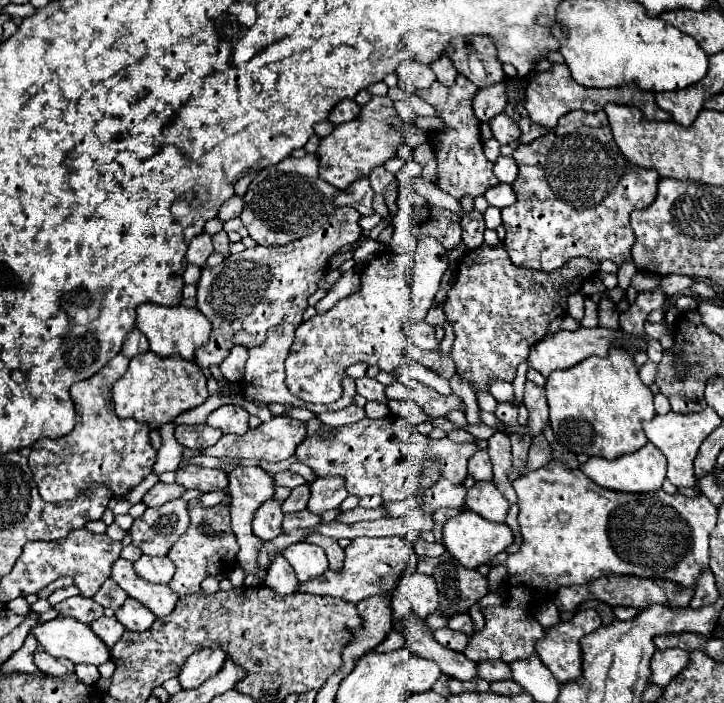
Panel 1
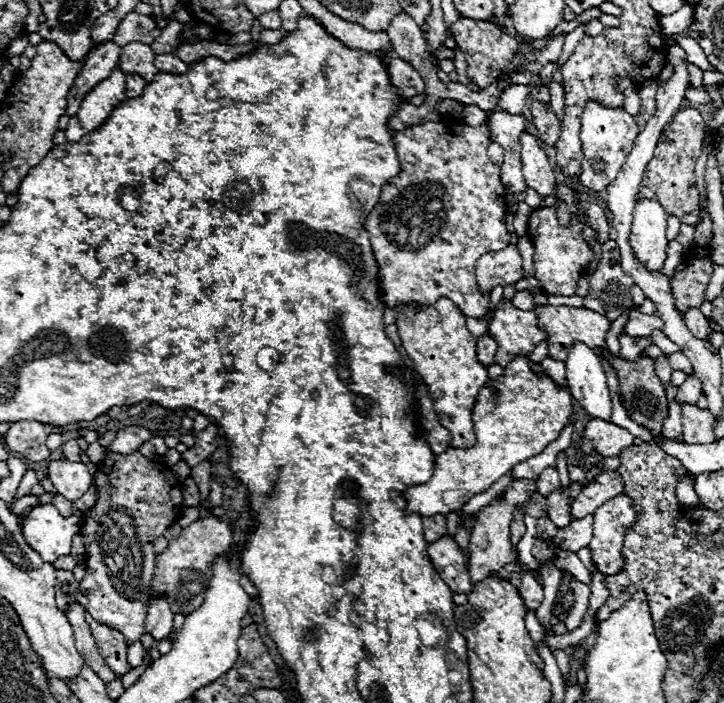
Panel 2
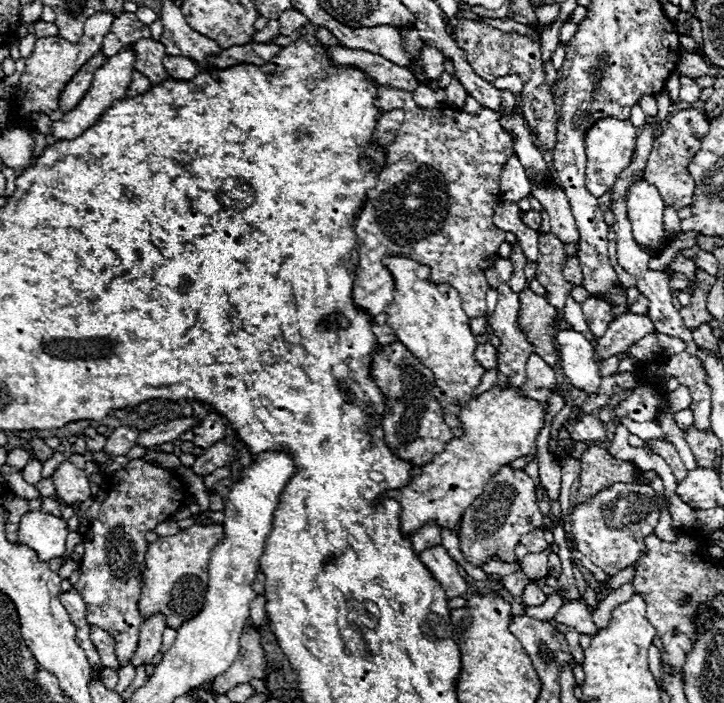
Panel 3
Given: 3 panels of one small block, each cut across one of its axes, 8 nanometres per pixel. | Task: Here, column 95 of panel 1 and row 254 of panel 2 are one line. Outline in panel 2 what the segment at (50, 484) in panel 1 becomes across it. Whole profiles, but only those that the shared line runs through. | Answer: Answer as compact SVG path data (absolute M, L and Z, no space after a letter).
M452 120L450 126L446 122L426 122L394 134L402 174L384 186L378 206L364 220L364 226L370 232L374 256L380 266L380 280L386 296L384 302L388 308L410 300L432 306L436 300L448 298L466 316L480 318L488 312L490 298L478 292L474 264L482 254L498 252L510 244L510 232L504 224L506 188L500 180L500 168L486 156L488 144L490 134L486 124L470 128Z

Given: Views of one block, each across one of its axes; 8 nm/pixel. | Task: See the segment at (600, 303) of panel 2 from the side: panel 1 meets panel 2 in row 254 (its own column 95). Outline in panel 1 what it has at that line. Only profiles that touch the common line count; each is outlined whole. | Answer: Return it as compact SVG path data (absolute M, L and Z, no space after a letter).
M72 596L66 602L60 602L56 610L60 612L60 616L72 616L82 624L90 624L100 616L104 616L104 608L96 604L92 598L84 598L84 596Z

